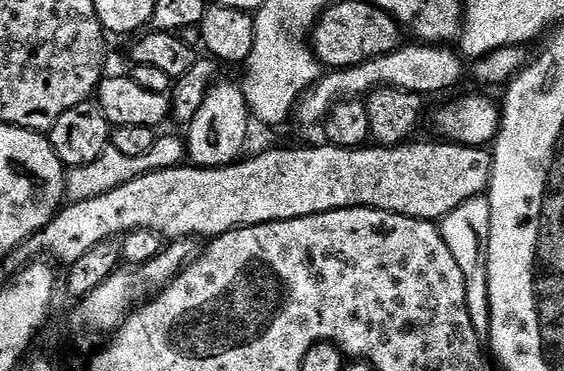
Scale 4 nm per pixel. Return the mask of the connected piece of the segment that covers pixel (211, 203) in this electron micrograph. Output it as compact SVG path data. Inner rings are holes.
M447 140L416 141L409 141L402 146L368 144L358 150L321 144L304 146L301 150L268 150L253 158L237 160L230 166L205 168L195 164L181 164L169 170L155 170L102 196L81 202L68 202L33 238L24 243L22 254L28 260L49 254L44 256L57 258L63 264L71 264L86 256L86 252L90 252L94 244L119 239L134 230L152 230L165 240L211 240L219 234L235 230L237 226L298 220L302 216L314 216L355 206L385 210L411 218L439 220L454 212L454 208L458 208L460 204L466 204L466 200L479 198L487 191L488 183L492 180L492 155L487 149L459 146L458 143Z

